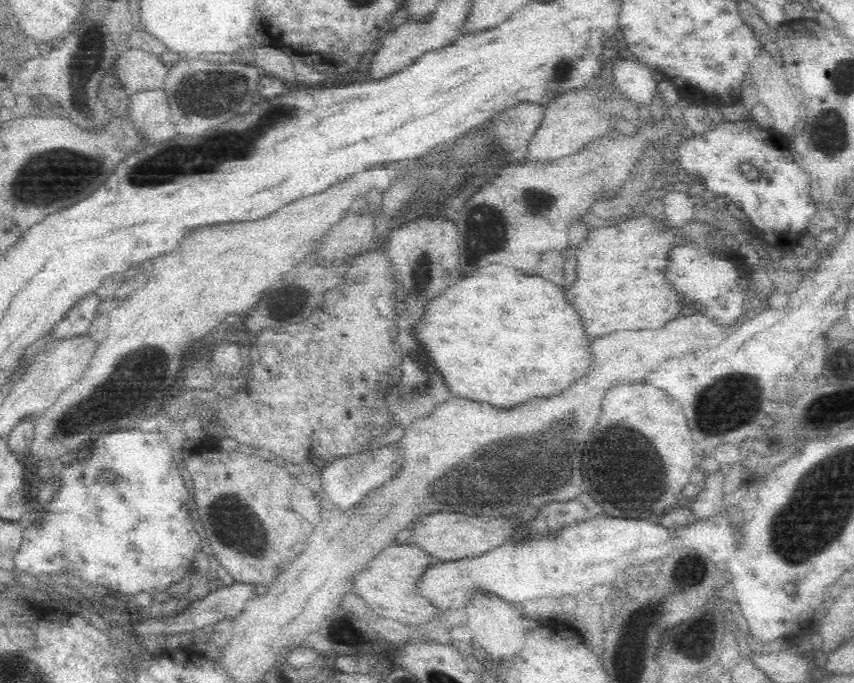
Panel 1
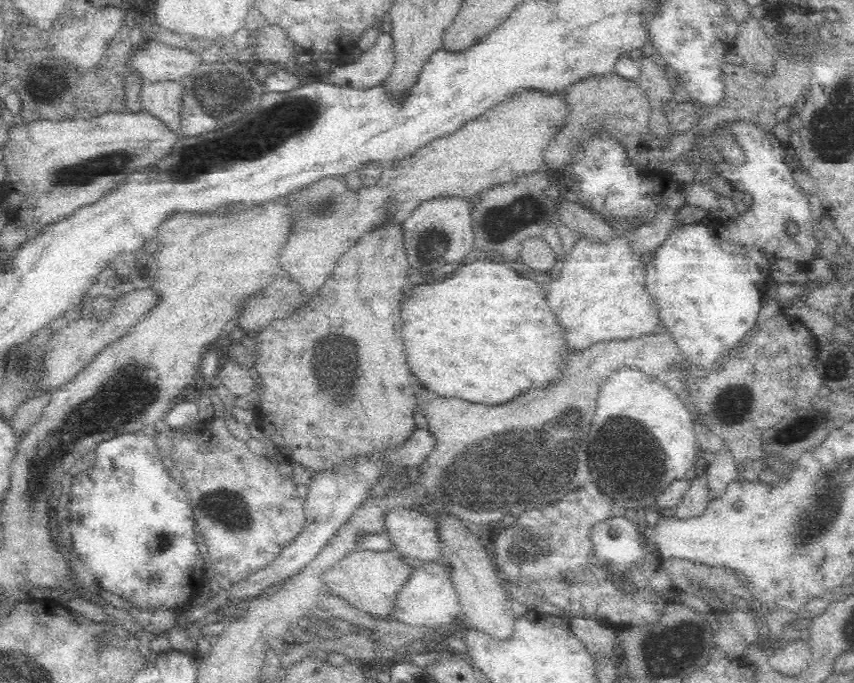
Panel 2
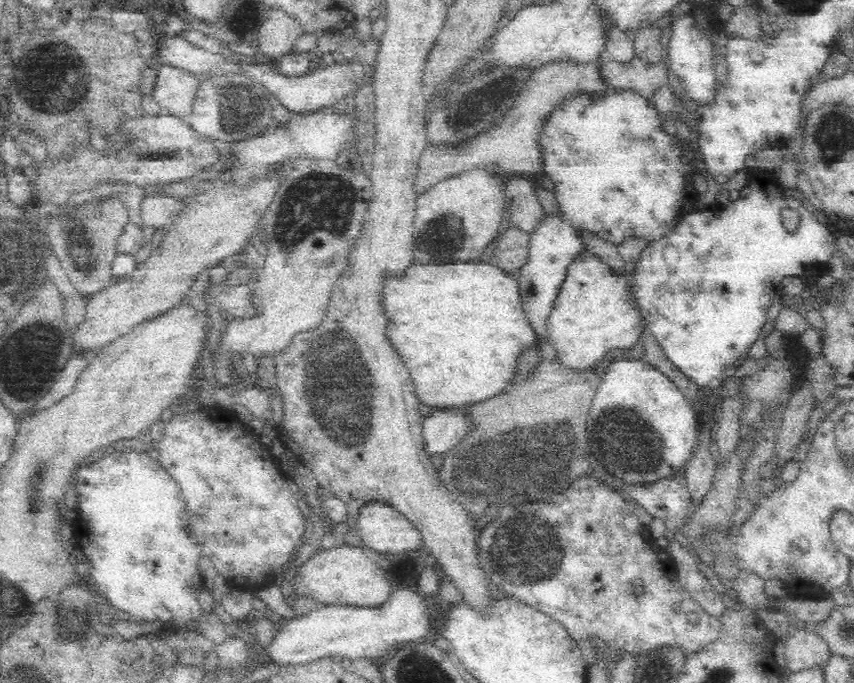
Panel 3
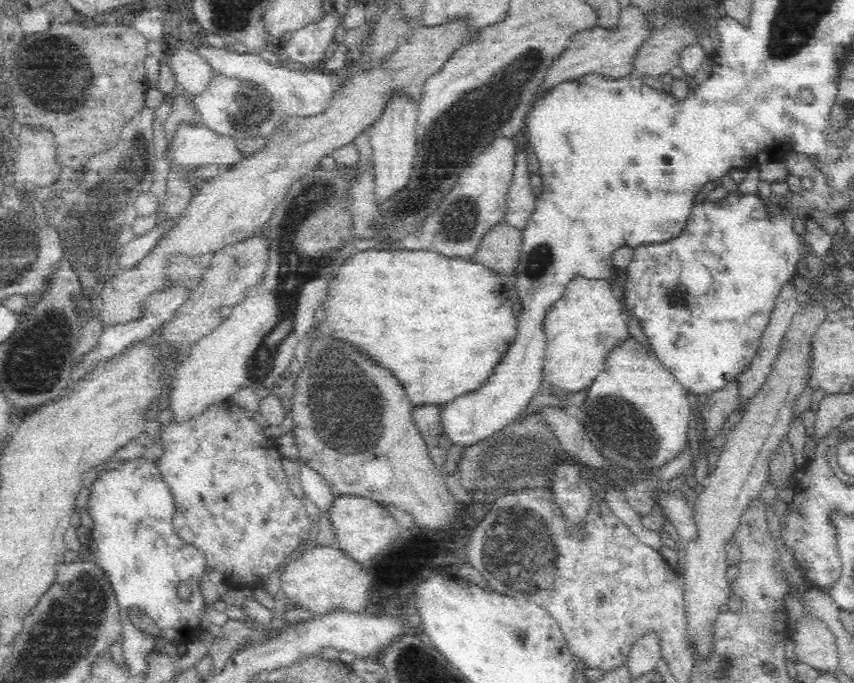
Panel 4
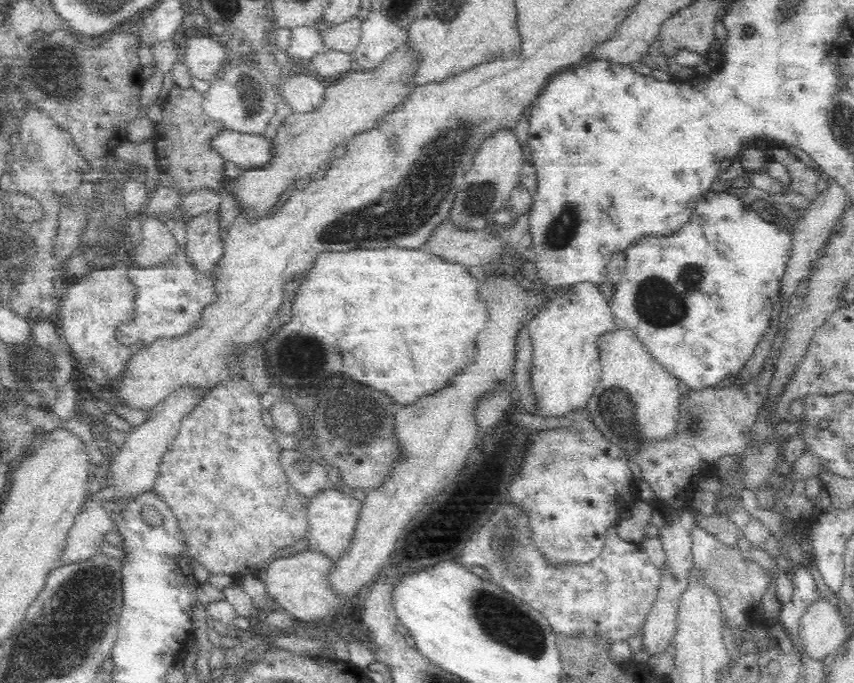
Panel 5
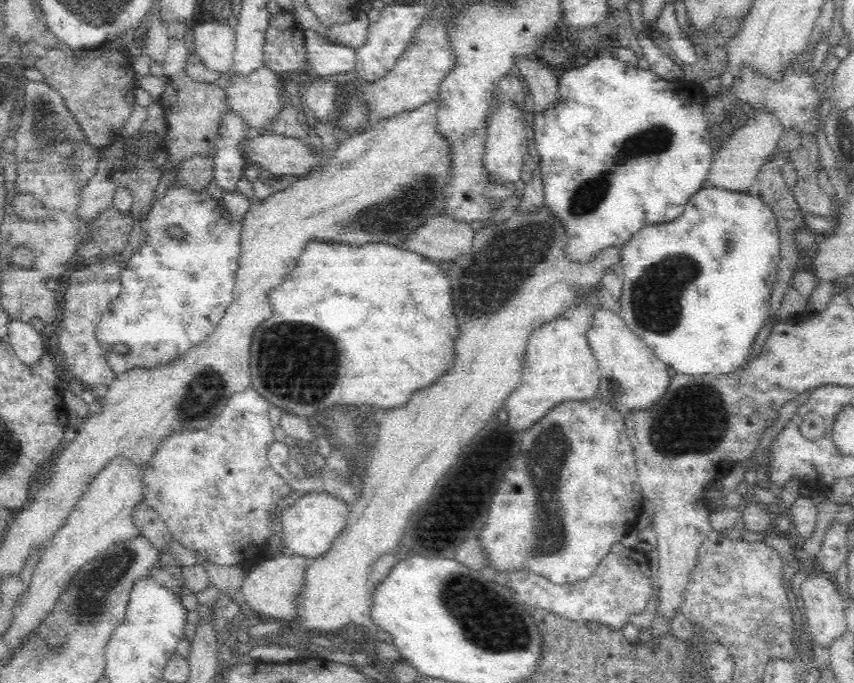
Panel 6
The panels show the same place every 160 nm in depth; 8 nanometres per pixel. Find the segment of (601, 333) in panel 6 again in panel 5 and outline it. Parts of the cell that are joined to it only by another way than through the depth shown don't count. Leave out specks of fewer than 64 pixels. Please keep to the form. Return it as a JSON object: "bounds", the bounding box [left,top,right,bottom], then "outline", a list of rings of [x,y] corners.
{"bounds":[583,326,684,457],"outline":[[[626,326],[602,338],[599,344],[602,376],[597,382],[590,398],[583,405],[592,422],[592,427],[600,433],[604,442],[610,442],[628,457],[639,454],[650,443],[671,442],[679,434],[681,404],[684,388],[664,367],[651,355],[648,347]]]}

